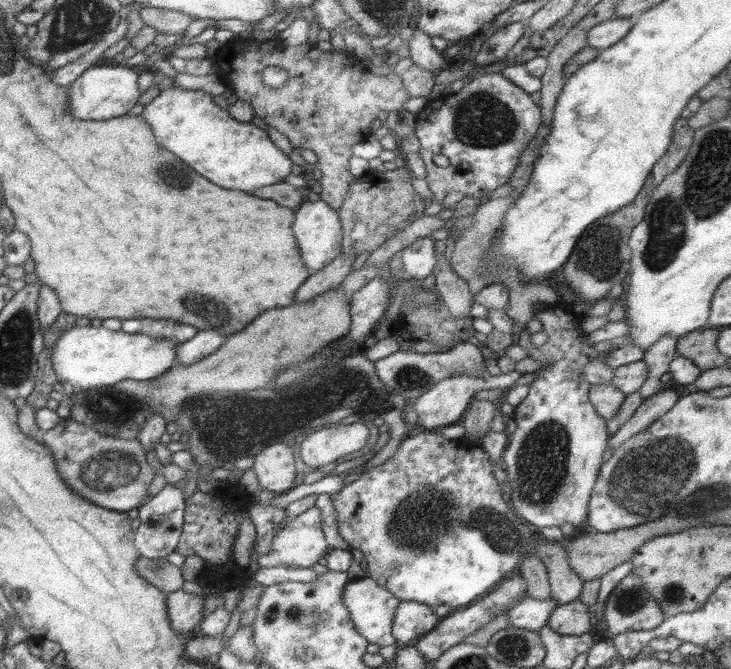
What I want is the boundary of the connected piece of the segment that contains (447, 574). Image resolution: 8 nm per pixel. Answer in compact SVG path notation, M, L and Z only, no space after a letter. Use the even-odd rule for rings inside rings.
M438 430L410 431L401 440L399 447L389 459L367 469L356 480L344 484L335 494L330 495L330 499L336 512L337 530L351 549L360 550L363 553L363 568L366 575L376 581L378 586L393 594L393 597L399 601L417 602L433 608L446 605L449 608L457 609L459 606L463 608L481 601L483 596L496 589L503 579L517 573L518 564L531 551L531 544L537 533L533 526L521 518L511 505L503 500L501 491L499 491L499 482L494 477L491 460L480 445L467 442L463 437L445 438Z

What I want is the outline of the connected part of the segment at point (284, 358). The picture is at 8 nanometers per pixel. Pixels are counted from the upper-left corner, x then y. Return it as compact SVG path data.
M336 287L305 302L264 310L240 331L227 335L224 343L215 352L197 362L169 367L163 374L146 381L123 379L113 386L74 390L70 396L68 417L96 430L99 434L133 440L152 414L158 414L166 423L174 420L186 402L190 398L197 398L197 394L203 396L216 391L245 392L267 388L278 372L288 366L305 362L306 358L320 352L325 345L344 335L350 323L348 308L348 298L345 298L342 290Z

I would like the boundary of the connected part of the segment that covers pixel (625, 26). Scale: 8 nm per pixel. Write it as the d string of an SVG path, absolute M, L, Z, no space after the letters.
M614 17L613 19L600 22L590 28L586 34L587 44L599 51L603 50L621 40L634 22L635 17Z

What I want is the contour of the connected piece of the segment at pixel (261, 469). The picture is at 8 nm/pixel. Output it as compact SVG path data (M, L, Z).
M270 444L255 456L252 470L259 486L271 492L287 492L293 488L293 478L297 474L292 448L283 444Z

